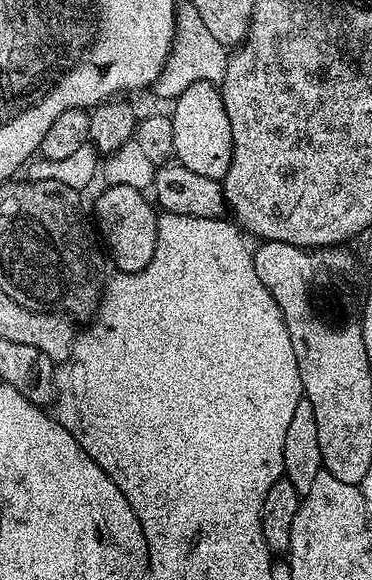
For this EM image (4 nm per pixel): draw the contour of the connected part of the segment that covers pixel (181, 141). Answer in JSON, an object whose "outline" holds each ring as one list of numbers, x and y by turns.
{"outline":[[215,82,192,83,188,91,173,98,174,113,169,114,174,136,177,164,196,171,196,175,221,179,232,163,232,127,228,127,228,111,224,111,222,90]]}

